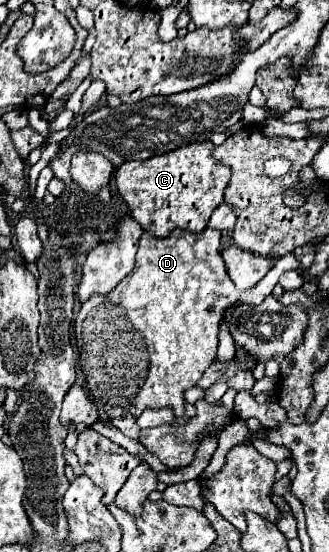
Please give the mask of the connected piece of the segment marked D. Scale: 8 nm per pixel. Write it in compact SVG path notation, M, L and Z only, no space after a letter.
M175 229L163 239L144 231L139 240L135 269L109 295L93 295L81 305L81 311L75 319L75 339L81 359L81 371L87 377L87 389L91 393L91 399L105 415L139 417L147 407L173 407L173 413L181 417L185 411L183 391L193 387L215 359L223 311L236 301L260 305L272 293L280 276L288 270L297 271L305 281L313 281L309 277L309 271L301 269L301 263L294 254L288 253L275 262L273 268L255 287L240 291L227 275L219 251L219 239L221 233L217 229L205 229L201 233L187 233Z

